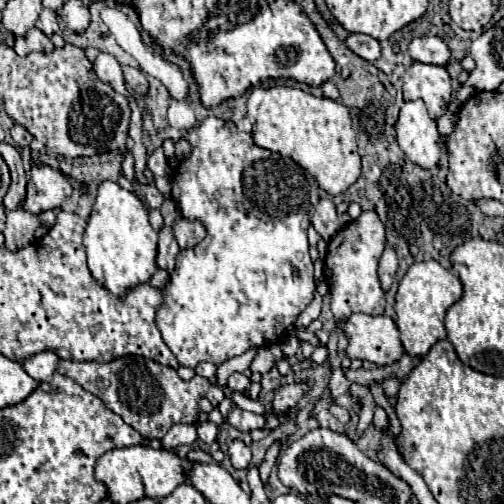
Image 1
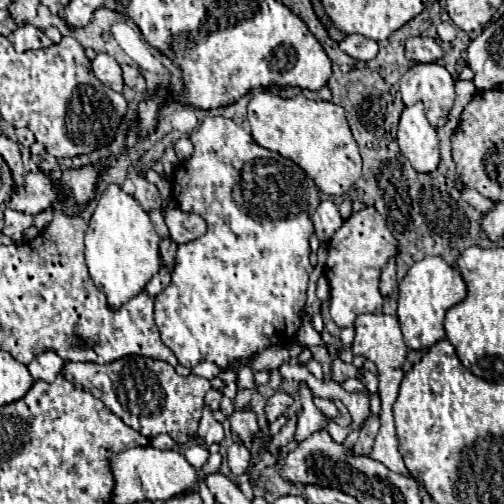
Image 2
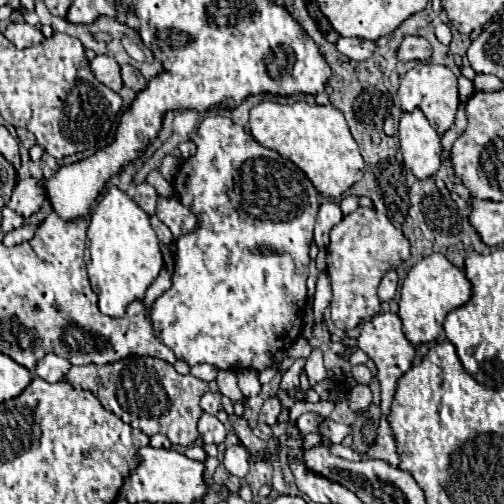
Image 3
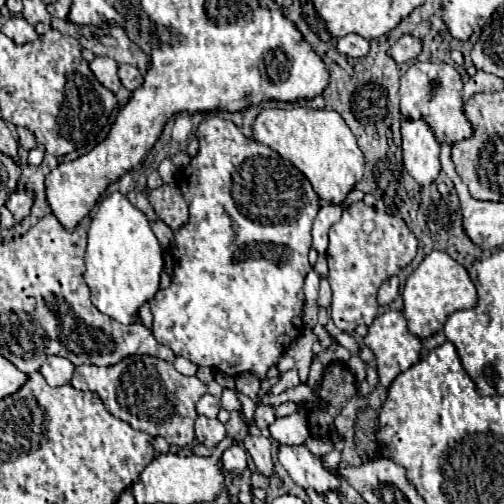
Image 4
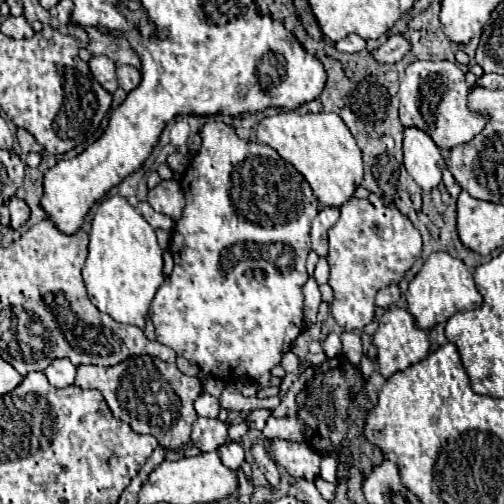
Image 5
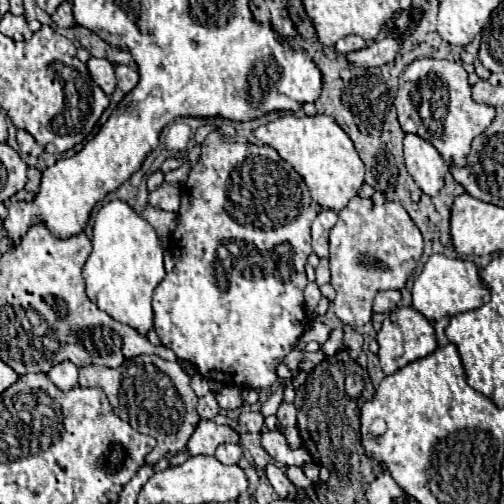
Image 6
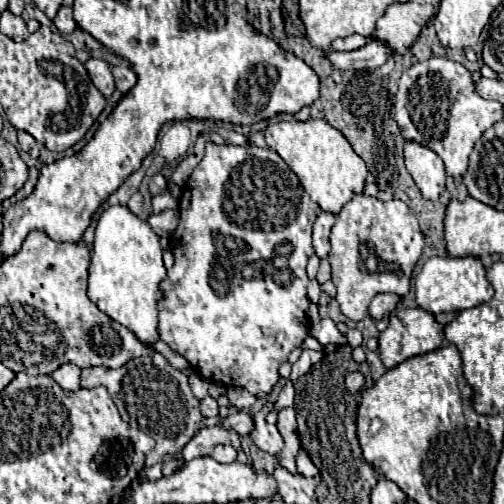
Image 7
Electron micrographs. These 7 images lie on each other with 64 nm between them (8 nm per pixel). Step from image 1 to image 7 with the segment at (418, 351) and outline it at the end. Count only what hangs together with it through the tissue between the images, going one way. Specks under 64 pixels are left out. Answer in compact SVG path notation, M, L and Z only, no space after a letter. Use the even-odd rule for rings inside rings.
M432 256L424 266L418 278L414 280L416 286L416 304L438 316L442 312L458 312L458 310L468 310L476 308L480 304L486 304L494 296L494 288L486 280L486 270L478 258L442 258L442 256Z

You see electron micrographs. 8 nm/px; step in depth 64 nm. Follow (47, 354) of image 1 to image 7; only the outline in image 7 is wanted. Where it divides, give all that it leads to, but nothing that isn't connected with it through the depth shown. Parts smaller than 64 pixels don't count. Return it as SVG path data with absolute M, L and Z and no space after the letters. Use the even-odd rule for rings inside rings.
M62 364L52 372L52 378L56 384L60 384L62 390L78 390L80 388L80 368L74 364Z

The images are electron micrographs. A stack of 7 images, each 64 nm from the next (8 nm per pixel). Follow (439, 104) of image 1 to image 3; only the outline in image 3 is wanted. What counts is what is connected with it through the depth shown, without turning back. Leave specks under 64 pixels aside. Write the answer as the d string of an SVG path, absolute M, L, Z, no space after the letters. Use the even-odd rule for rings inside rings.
M416 62L416 66L408 70L400 80L398 96L402 110L410 112L412 108L418 106L438 134L444 134L452 126L458 108L458 88L456 88L456 76L452 74L450 68L436 66L430 62Z

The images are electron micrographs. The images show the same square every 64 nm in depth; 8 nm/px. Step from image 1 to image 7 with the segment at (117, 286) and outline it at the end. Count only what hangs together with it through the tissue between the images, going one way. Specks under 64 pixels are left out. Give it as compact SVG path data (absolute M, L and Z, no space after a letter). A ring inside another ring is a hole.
M108 206L96 226L94 254L88 266L88 298L112 320L132 330L138 340L152 344L158 338L156 302L160 298L158 284L164 276L162 246L150 224L130 212L128 206Z

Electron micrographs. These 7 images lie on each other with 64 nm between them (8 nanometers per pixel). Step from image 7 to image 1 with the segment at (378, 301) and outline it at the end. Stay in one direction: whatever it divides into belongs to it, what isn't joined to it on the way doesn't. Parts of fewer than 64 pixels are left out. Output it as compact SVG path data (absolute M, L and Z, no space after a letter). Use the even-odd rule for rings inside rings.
M386 246L384 252L382 252L382 258L380 258L380 264L378 264L378 276L380 276L380 284L382 284L382 290L388 290L394 282L394 274L396 274L396 268L398 268L398 262L396 262L396 252L392 246Z

